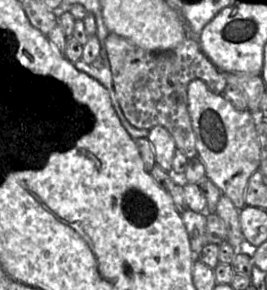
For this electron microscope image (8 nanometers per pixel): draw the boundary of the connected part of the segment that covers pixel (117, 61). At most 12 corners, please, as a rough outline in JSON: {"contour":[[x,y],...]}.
{"contour":[[196,38],[146,51],[102,42],[118,102],[138,129],[162,126],[198,156],[187,87],[227,81]]}

